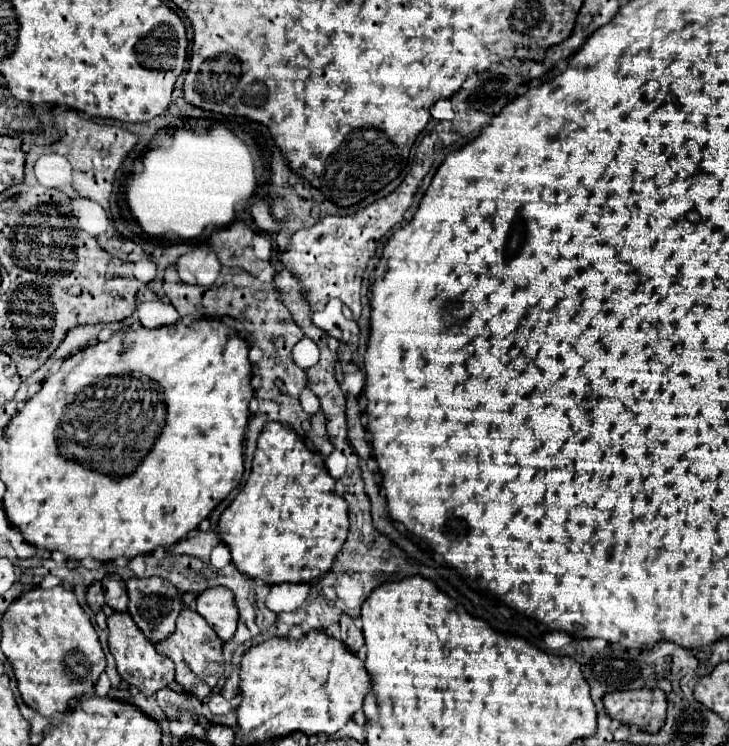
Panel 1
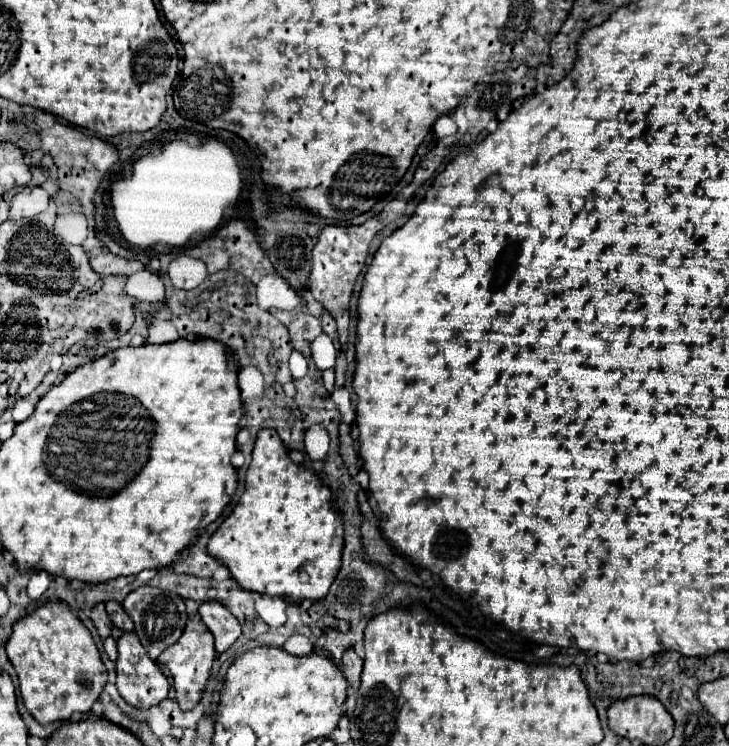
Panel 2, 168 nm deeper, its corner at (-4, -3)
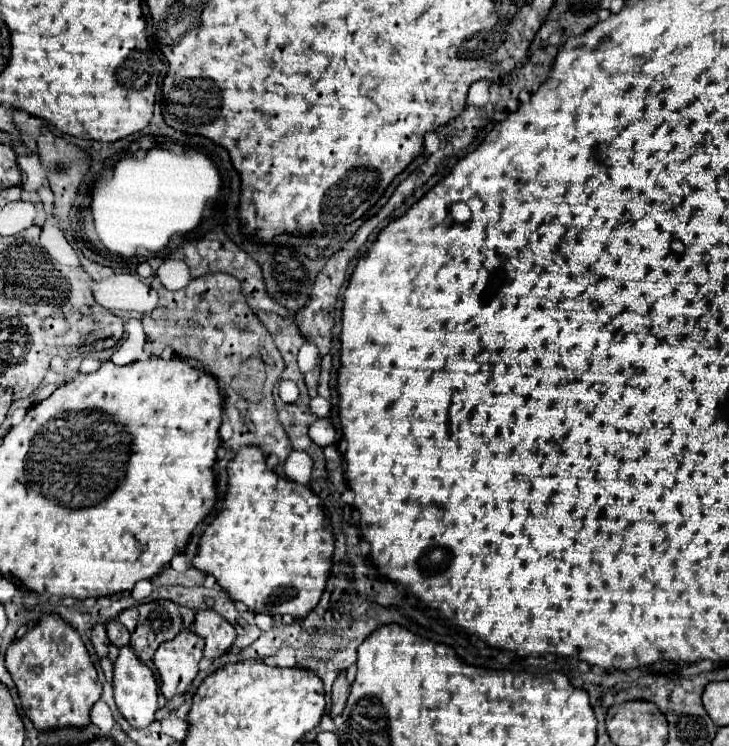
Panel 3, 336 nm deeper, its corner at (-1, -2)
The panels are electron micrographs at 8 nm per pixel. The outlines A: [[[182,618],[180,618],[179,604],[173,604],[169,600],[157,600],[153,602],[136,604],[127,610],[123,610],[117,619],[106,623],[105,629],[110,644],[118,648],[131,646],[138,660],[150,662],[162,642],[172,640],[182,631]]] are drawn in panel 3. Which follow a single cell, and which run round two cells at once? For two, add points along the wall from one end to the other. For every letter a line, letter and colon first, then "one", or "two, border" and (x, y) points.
A: two, border (116, 619), (129, 634), (129, 645)

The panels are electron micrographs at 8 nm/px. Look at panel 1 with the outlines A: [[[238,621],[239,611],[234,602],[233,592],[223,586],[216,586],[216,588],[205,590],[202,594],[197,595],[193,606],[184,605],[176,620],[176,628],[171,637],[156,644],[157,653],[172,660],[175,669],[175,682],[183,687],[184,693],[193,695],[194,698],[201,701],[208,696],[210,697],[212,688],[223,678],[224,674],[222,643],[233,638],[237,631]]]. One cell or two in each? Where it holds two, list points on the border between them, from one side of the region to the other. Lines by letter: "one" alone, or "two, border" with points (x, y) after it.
A: two, border (193, 606), (207, 624), (222, 642)

